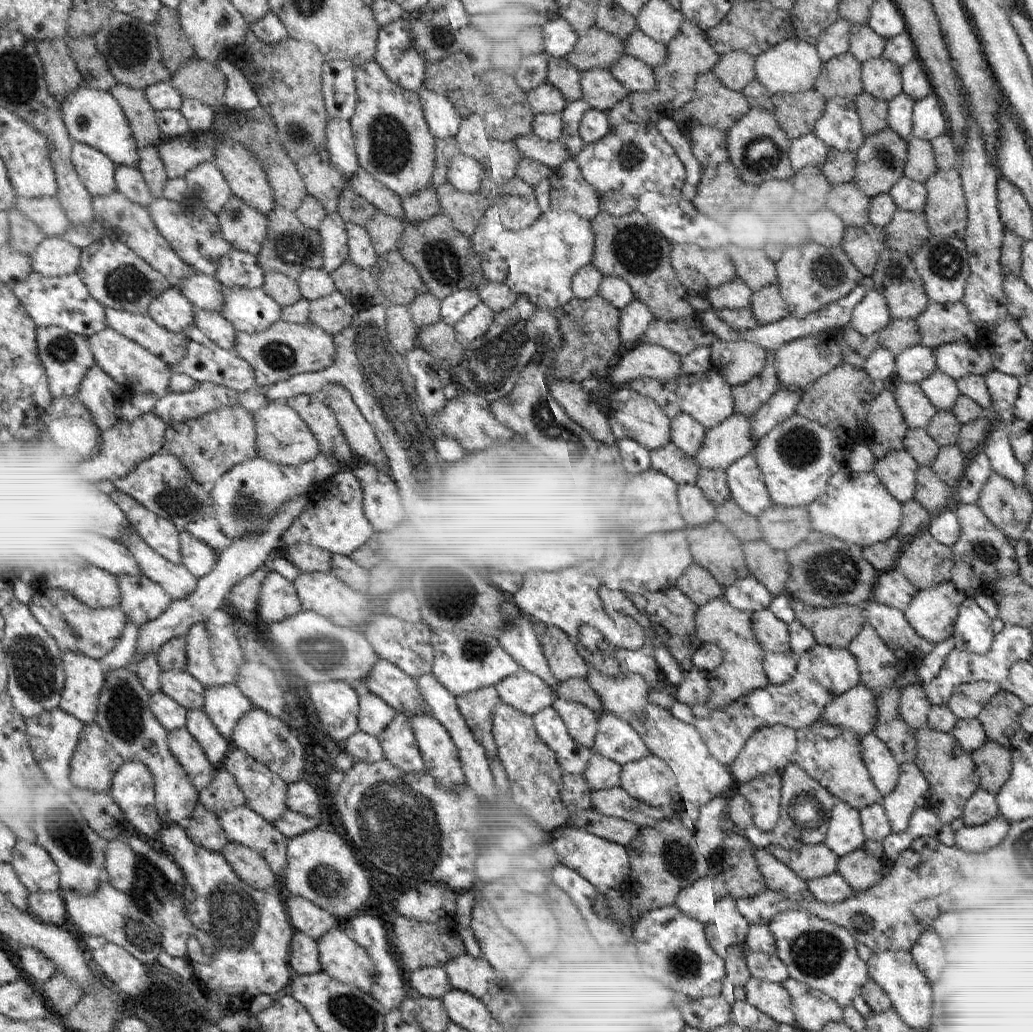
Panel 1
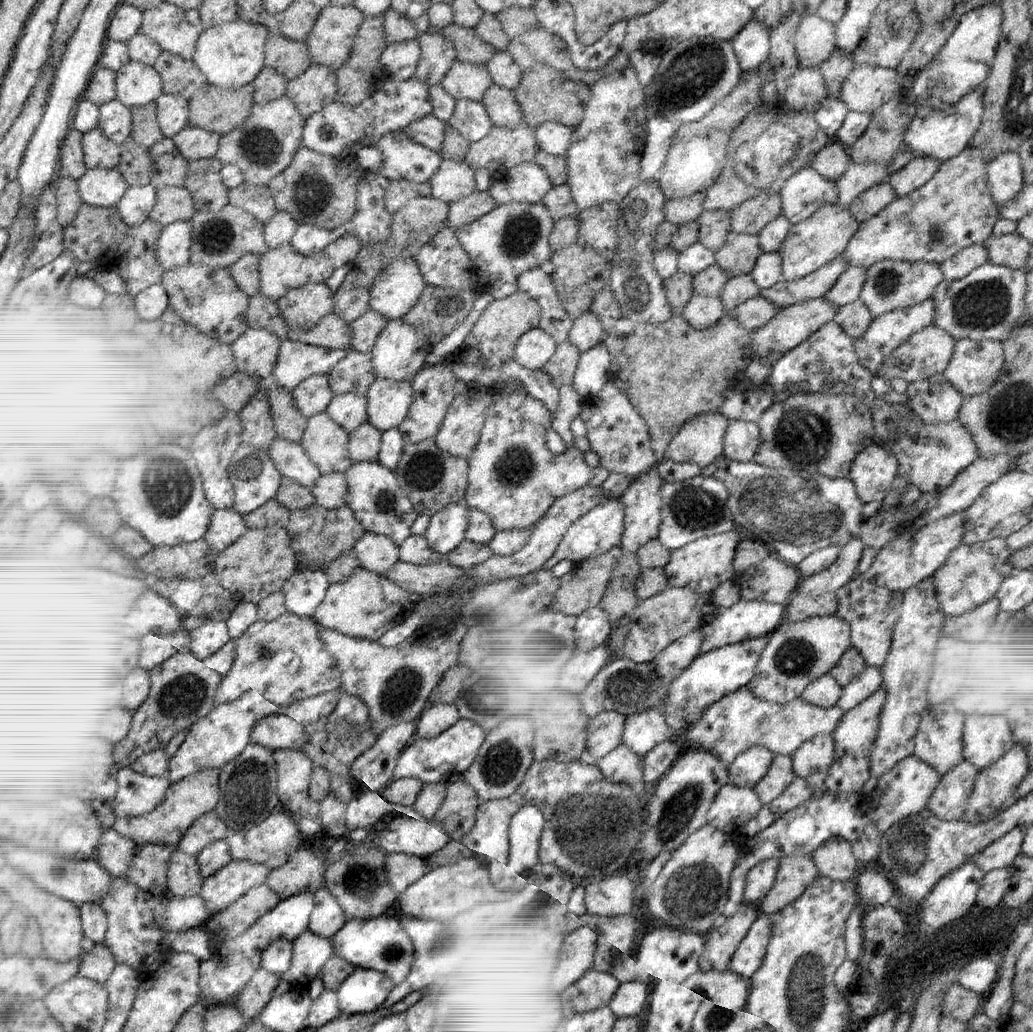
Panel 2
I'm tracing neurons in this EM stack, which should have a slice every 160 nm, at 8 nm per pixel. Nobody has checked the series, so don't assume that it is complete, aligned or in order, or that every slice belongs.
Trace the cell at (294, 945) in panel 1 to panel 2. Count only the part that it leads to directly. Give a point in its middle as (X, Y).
(749, 955)

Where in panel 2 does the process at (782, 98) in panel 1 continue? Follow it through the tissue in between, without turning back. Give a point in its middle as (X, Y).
(218, 111)

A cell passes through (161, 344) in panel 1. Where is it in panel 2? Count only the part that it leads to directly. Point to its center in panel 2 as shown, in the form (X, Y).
(889, 332)

